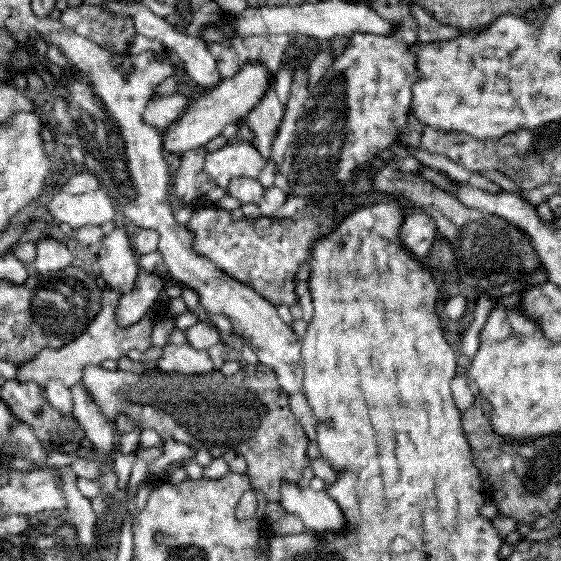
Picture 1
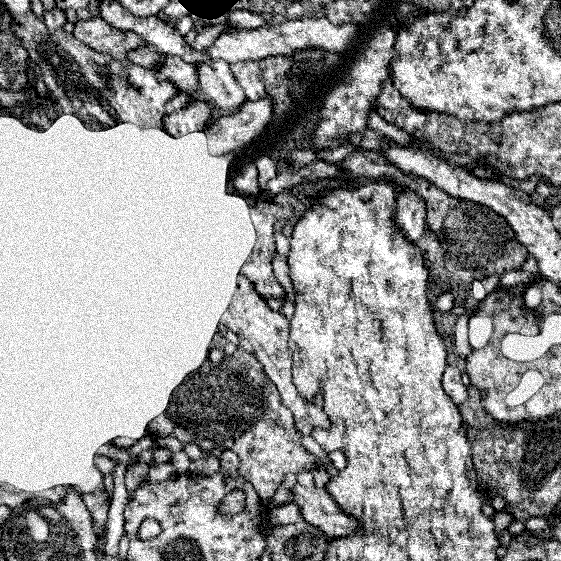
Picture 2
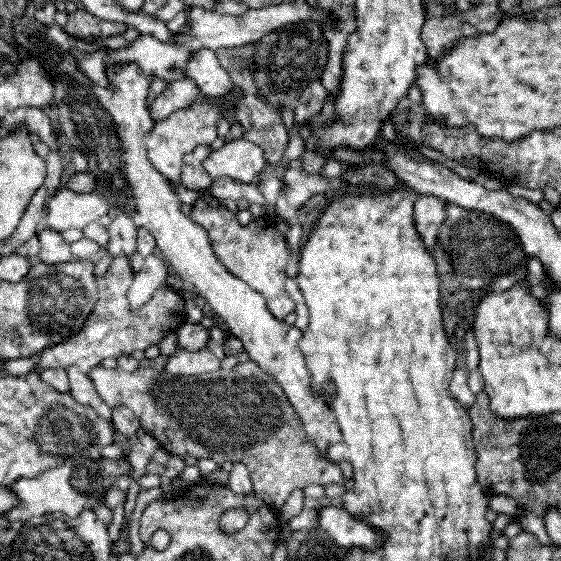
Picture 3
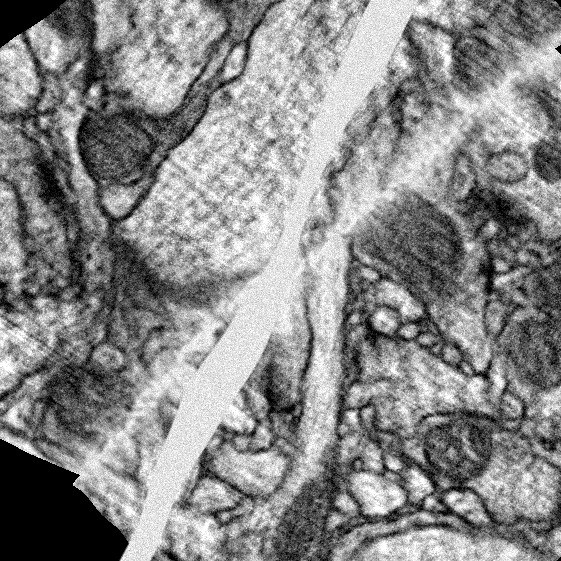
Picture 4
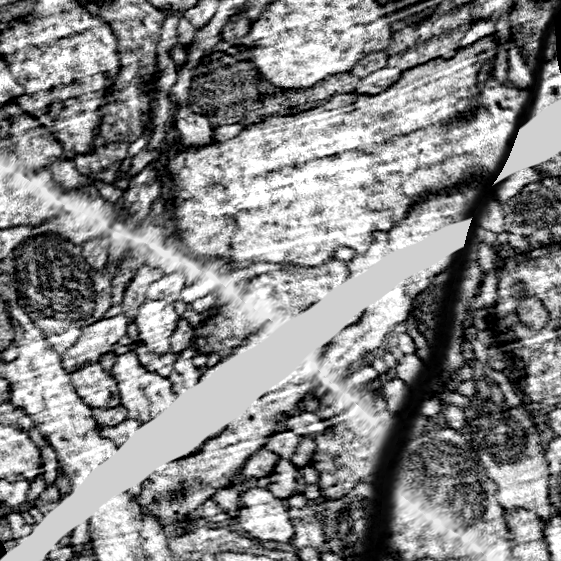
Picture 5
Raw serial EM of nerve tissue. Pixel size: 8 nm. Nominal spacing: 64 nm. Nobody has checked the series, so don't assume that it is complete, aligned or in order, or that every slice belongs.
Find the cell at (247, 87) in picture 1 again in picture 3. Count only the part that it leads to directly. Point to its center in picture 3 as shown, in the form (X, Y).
(169, 140)

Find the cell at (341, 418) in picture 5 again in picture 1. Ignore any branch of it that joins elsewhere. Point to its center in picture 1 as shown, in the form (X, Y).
(103, 341)

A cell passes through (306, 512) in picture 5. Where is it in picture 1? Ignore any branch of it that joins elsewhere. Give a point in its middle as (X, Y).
(51, 256)

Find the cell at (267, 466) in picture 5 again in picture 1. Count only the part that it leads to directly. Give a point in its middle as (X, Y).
(117, 265)

